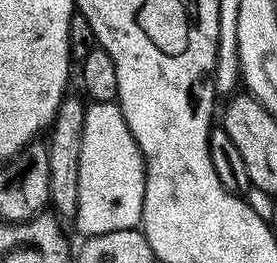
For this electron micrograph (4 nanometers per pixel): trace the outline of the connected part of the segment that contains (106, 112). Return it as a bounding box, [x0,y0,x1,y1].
[76,102,146,236]

